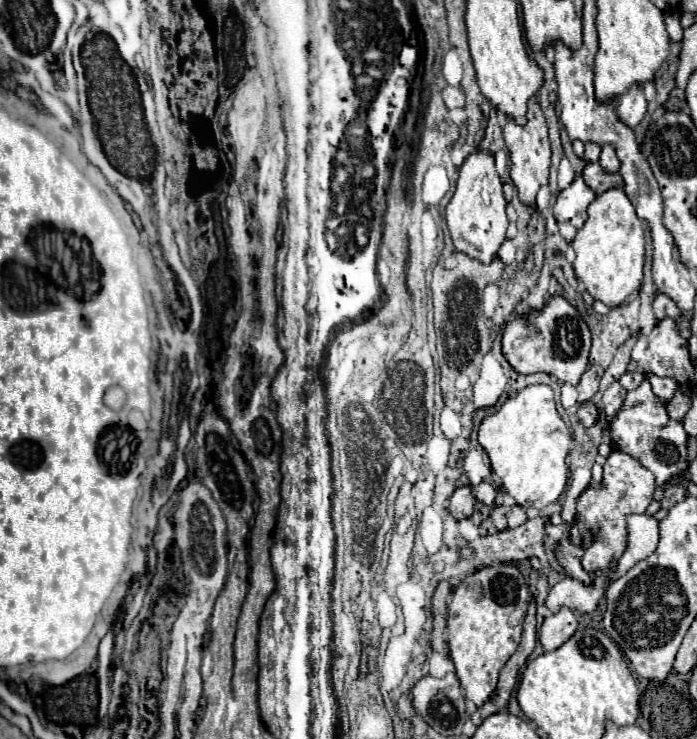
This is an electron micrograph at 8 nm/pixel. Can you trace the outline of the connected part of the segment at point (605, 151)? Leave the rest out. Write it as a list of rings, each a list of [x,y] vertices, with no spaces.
[[[601,145],[601,159],[599,159],[599,163],[601,163],[601,167],[603,167],[605,171],[609,171],[609,173],[619,171],[621,161],[619,161],[617,151],[615,151],[613,145]]]

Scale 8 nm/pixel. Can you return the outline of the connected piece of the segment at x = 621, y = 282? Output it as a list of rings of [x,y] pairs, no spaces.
[[[609,189],[595,197],[587,209],[589,219],[577,231],[571,247],[575,249],[573,269],[579,281],[595,301],[607,307],[621,305],[629,295],[641,289],[643,263],[645,263],[645,229],[639,221],[635,207],[623,189]]]

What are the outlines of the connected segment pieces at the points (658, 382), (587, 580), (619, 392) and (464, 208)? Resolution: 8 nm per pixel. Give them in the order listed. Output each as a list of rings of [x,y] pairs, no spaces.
[[[647,373],[647,379],[651,381],[651,387],[653,387],[653,393],[661,399],[661,401],[671,401],[673,395],[677,393],[679,389],[679,383],[671,377],[657,377],[653,373]]]
[[[575,521],[563,523],[563,525],[565,525],[565,529],[563,529],[563,539],[557,541],[557,545],[553,547],[553,551],[555,551],[555,555],[557,555],[559,565],[561,565],[563,571],[565,571],[565,577],[577,579],[577,581],[581,581],[583,585],[593,585],[597,573],[589,573],[589,571],[585,571],[583,565],[581,565],[581,557],[583,557],[585,545],[573,545],[573,541],[571,541],[573,523],[575,523]]]
[[[617,381],[603,393],[603,405],[605,405],[607,421],[611,421],[611,417],[615,417],[615,413],[621,409],[623,397],[625,397],[625,389]]]
[[[477,151],[469,155],[459,169],[455,195],[445,209],[445,219],[455,249],[485,265],[491,263],[501,243],[505,241],[505,231],[507,231],[505,205],[507,203],[503,197],[503,183],[499,179],[499,173],[495,171],[493,157],[485,151]]]

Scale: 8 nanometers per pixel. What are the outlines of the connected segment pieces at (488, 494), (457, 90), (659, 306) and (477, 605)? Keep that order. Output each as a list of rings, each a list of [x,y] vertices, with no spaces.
[[[479,483],[473,487],[473,493],[475,493],[475,499],[487,507],[495,507],[495,497],[497,497],[497,489],[491,485],[491,483]]]
[[[447,85],[443,89],[443,101],[447,105],[447,109],[455,109],[455,107],[463,107],[465,105],[465,93],[461,87],[453,87]]]
[[[657,293],[653,301],[653,313],[655,313],[657,323],[667,317],[679,317],[679,309],[675,309],[675,303],[669,297],[663,297],[661,293]]]
[[[489,565],[467,577],[449,599],[447,645],[465,697],[481,707],[497,687],[497,677],[521,641],[521,627],[531,601],[527,583],[517,565]]]

